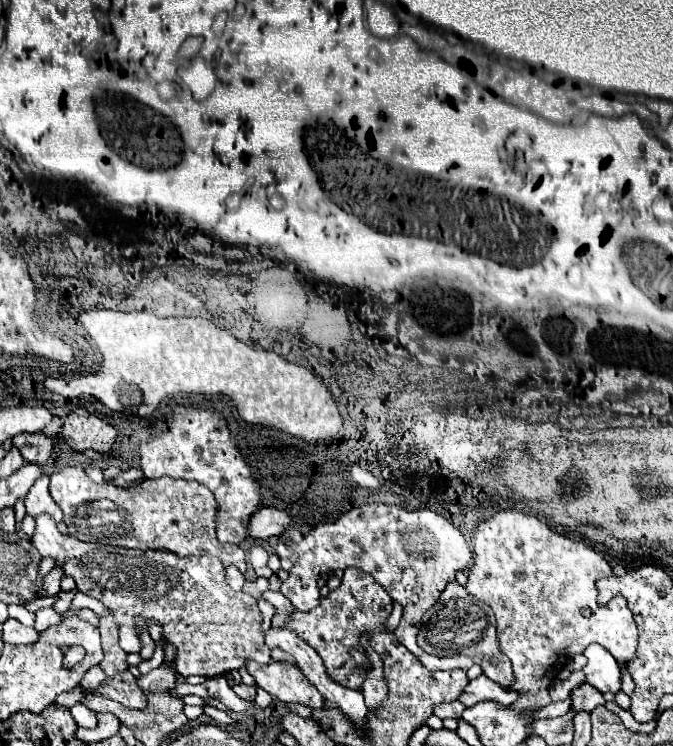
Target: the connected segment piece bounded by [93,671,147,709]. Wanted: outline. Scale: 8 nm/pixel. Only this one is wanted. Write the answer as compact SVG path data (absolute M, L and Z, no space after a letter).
M121 671L115 677L107 677L93 693L113 699L129 709L143 709L147 705L143 693L135 685L135 677L129 671Z

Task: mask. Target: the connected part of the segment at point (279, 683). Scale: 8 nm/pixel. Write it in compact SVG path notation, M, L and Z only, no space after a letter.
M271 659L269 665L251 661L247 663L247 671L253 675L259 687L283 703L303 703L311 709L323 707L323 695L319 695L319 691L307 683L307 677L303 671L299 671L299 665L291 661Z

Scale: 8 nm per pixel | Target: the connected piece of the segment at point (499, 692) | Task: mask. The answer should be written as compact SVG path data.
M479 675L477 679L469 681L463 695L459 697L459 701L465 707L471 707L479 701L497 701L499 705L511 705L511 703L515 703L515 699L517 699L515 691L499 687L495 681L487 679L485 675Z

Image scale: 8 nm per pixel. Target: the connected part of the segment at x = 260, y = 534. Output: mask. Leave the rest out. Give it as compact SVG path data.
M263 507L255 515L251 515L251 523L247 523L249 539L263 541L279 535L289 525L289 515L279 509Z

